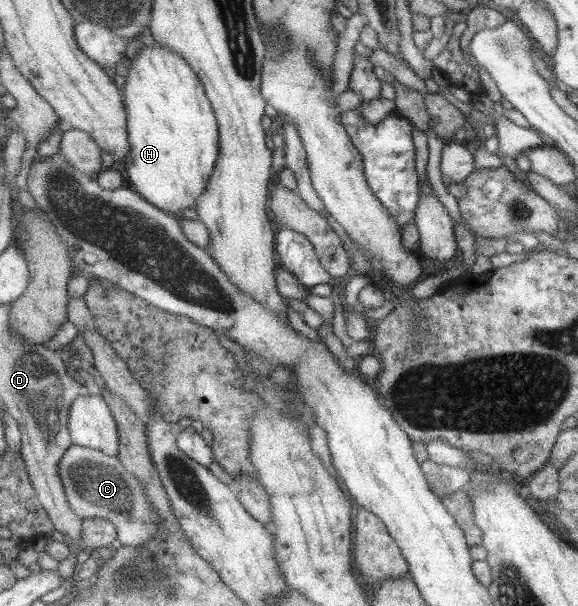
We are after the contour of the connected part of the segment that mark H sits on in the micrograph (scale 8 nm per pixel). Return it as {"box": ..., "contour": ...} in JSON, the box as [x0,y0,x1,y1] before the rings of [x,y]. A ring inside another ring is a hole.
{"box":[121,44,218,216],"contour":[[[163,44],[146,47],[130,61],[121,98],[126,114],[129,151],[121,163],[121,171],[133,188],[149,203],[174,216],[182,216],[183,208],[194,209],[207,186],[218,156],[218,127],[203,85],[197,75],[178,54]]]}

